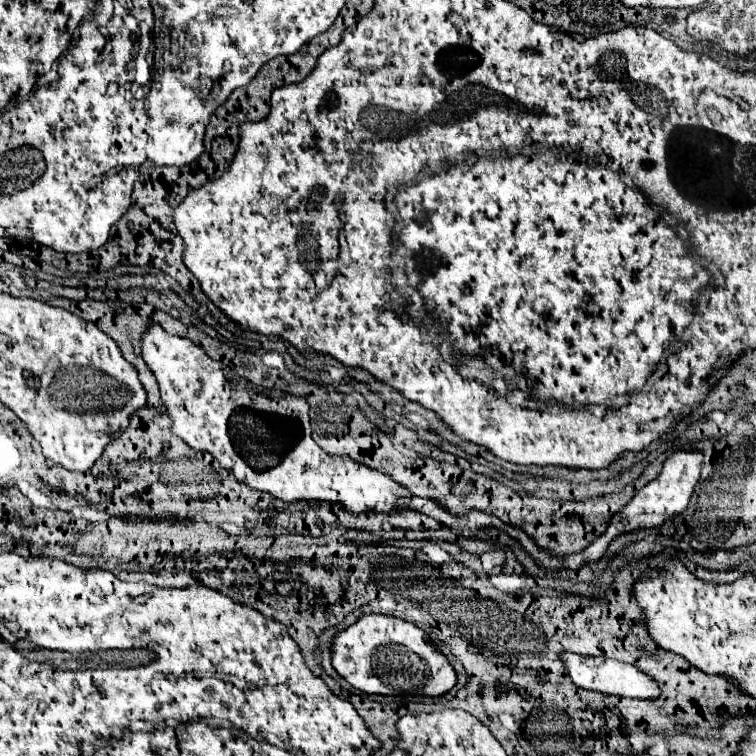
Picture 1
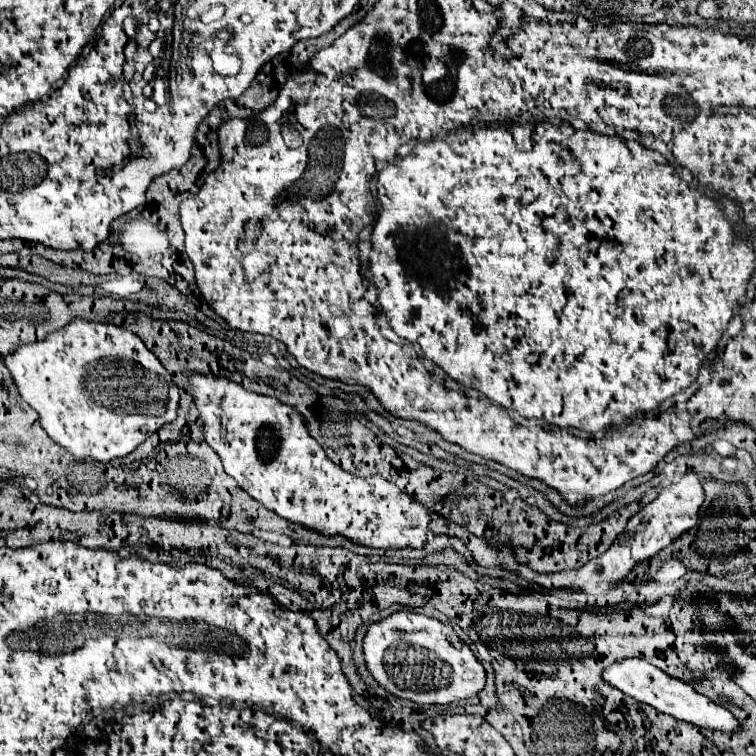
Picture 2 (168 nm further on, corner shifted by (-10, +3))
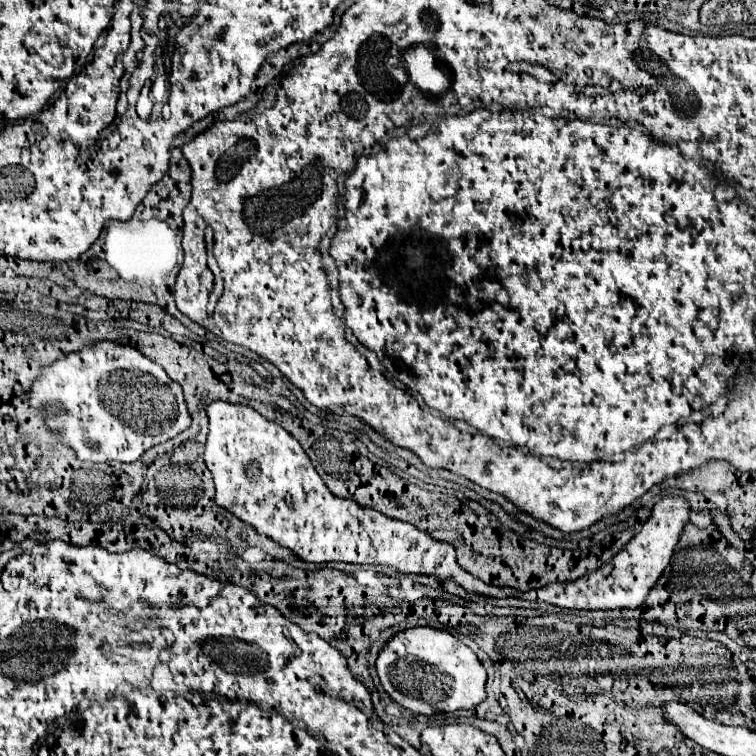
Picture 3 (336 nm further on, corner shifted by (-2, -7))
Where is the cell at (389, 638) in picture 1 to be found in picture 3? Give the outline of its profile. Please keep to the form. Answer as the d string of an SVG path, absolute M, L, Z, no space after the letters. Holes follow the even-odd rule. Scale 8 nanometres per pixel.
M412 627L398 635L394 635L386 647L380 651L376 661L376 671L382 681L384 691L402 707L410 709L412 713L450 713L458 709L472 709L486 699L486 669L476 657L476 653L468 645L458 645L458 639L444 629L432 627Z

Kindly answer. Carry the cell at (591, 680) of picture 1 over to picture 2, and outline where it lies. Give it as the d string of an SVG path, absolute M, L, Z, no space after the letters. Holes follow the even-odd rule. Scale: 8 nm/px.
M620 659L620 661L614 661L612 665L608 665L604 671L602 671L602 679L606 683L610 683L612 687L620 689L622 693L634 697L636 701L642 701L642 703L648 703L652 705L654 709L666 713L666 715L672 715L676 719L682 719L682 721L688 721L688 723L694 723L698 727L708 727L708 729L720 729L720 731L736 731L738 729L738 721L734 719L734 715L730 711L726 711L724 707L712 703L708 697L700 695L698 691L692 689L690 683L682 681L682 679L676 679L676 677L670 677L668 673L664 673L662 669L658 669L656 665L644 661L644 659Z

